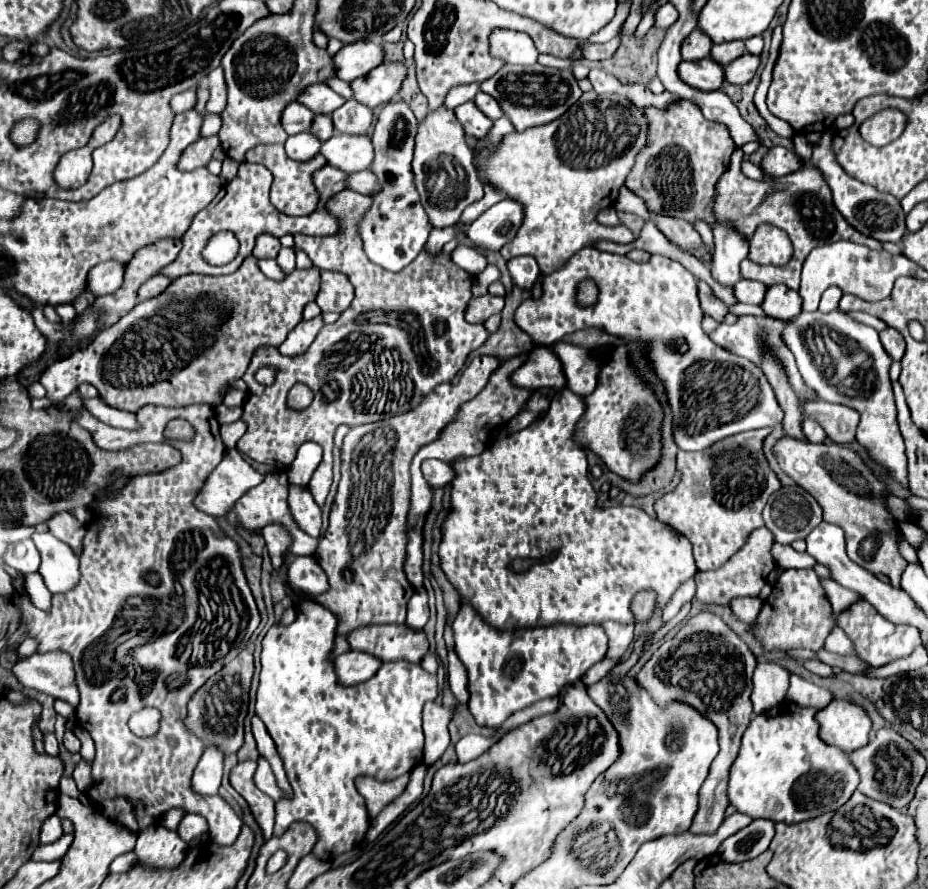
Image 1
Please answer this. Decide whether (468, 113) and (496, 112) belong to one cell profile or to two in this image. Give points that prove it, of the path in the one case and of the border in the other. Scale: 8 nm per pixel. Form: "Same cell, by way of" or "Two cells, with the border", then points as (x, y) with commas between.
Two cells, with the border (473, 101), (476, 104), (476, 107), (478, 107), (478, 109), (480, 109), (480, 111), (482, 111), (484, 115), (487, 115), (490, 119), (493, 120)

